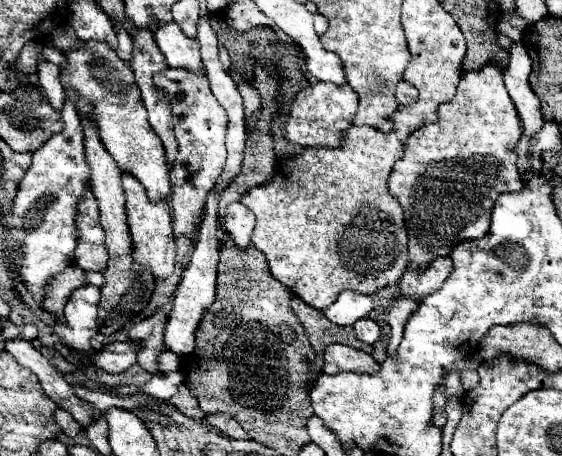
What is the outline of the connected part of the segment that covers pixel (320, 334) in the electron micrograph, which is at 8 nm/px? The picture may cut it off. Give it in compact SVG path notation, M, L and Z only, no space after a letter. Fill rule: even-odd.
M298 296L292 298L292 310L300 318L300 322L302 322L302 326L306 330L306 334L310 338L310 344L316 350L316 354L324 354L324 348L330 346L330 344L346 344L346 346L356 348L356 350L372 352L370 344L364 344L364 342L360 342L356 338L354 328L332 324L330 320L326 320L326 316L322 316L320 310L310 308Z

